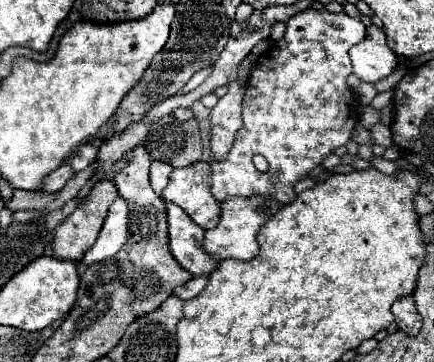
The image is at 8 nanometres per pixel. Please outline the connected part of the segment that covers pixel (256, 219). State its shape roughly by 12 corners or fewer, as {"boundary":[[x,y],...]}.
{"boundary":[[274,196],[230,198],[204,248],[218,260],[258,254],[258,230],[282,208]]}

